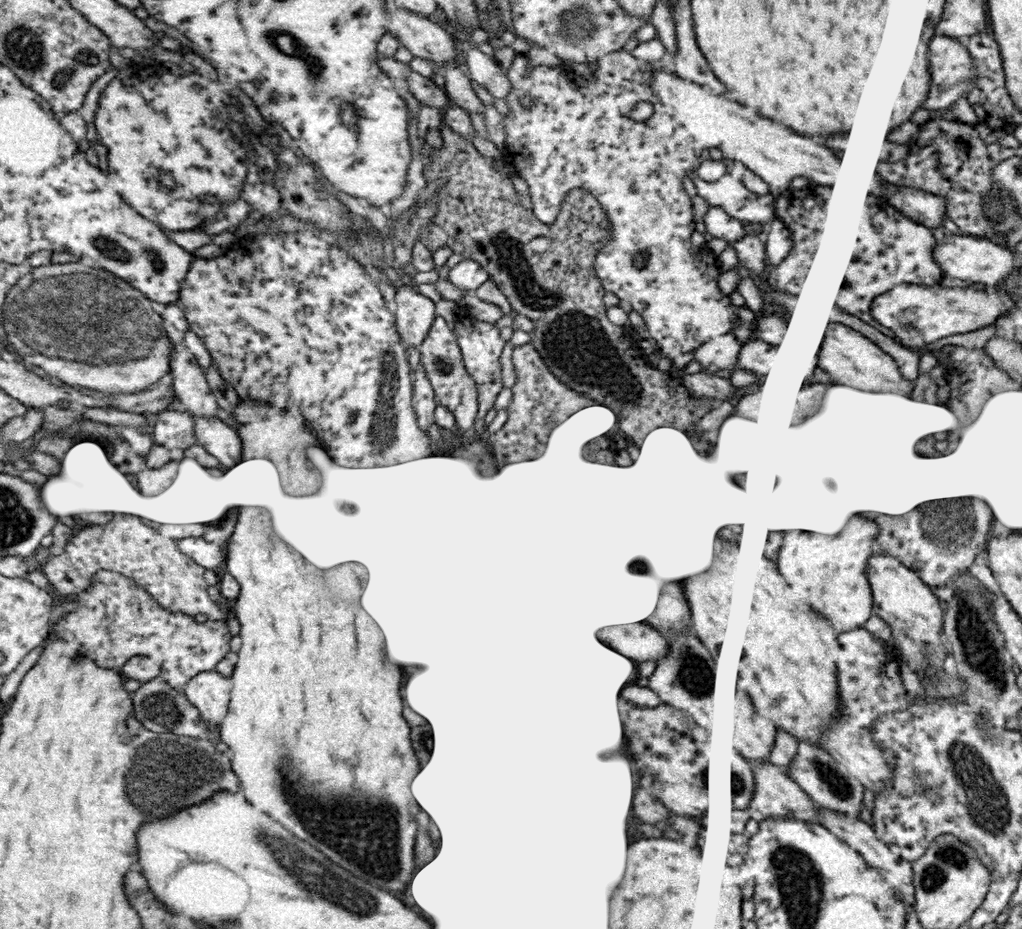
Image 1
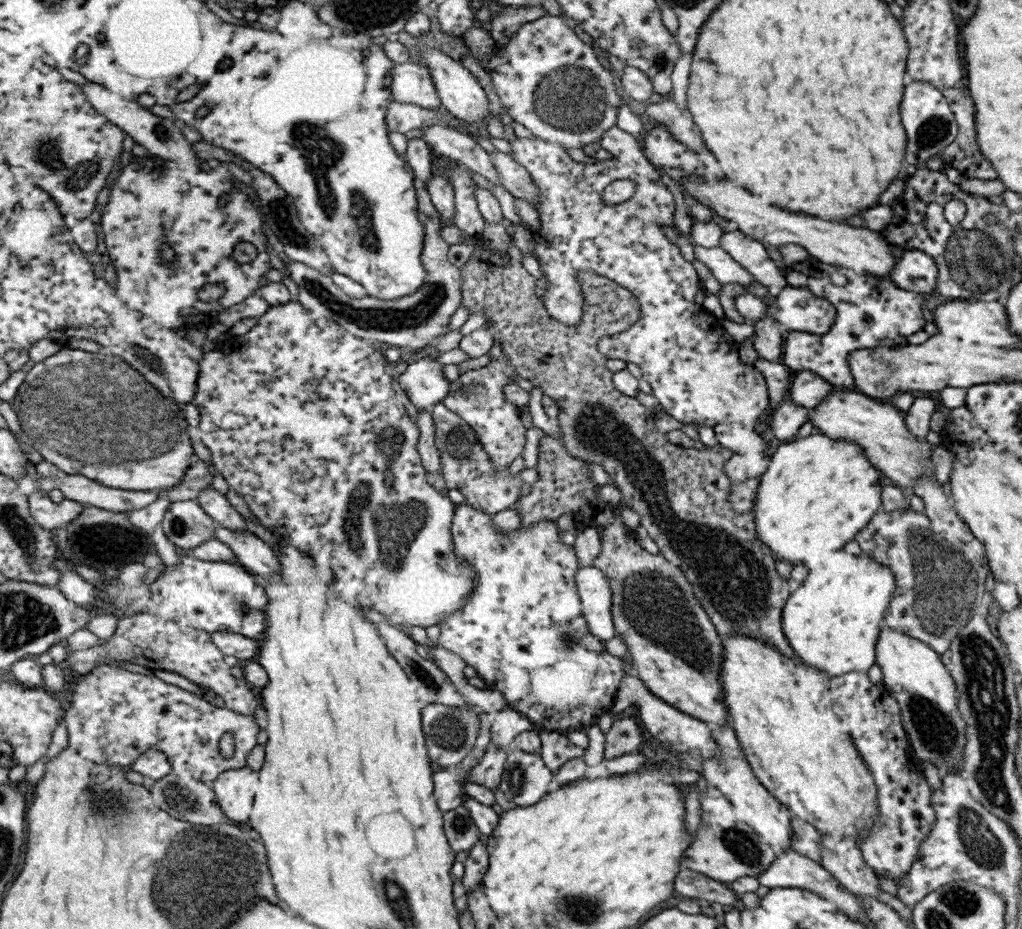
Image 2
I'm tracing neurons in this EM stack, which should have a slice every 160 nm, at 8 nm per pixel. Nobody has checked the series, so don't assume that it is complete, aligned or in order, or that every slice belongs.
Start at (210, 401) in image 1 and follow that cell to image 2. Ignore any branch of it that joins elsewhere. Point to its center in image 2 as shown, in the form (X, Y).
(218, 506)

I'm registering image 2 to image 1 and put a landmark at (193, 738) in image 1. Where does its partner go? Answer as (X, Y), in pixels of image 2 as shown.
(217, 826)

